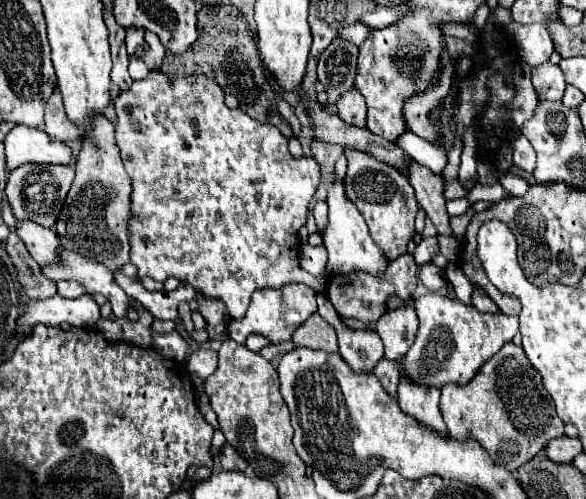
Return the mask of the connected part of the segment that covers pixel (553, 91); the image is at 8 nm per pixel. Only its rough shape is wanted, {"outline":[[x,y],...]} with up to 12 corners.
{"outline":[[559,65],[533,69],[539,99],[561,101],[565,77]]}

